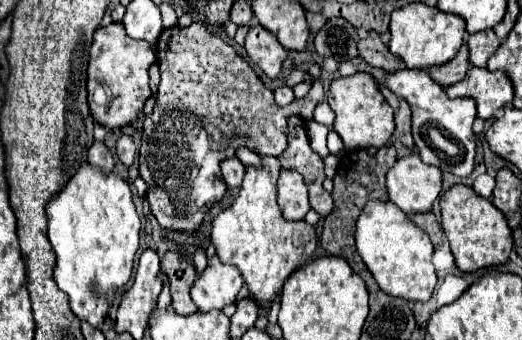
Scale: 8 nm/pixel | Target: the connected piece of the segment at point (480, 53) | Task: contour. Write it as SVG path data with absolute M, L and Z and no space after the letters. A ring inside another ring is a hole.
M489 30L489 32L477 32L477 34L469 36L467 48L469 48L469 54L471 54L471 64L479 66L479 68L485 68L489 56L499 48L499 44L501 42L497 40L497 36L495 36L493 30Z

